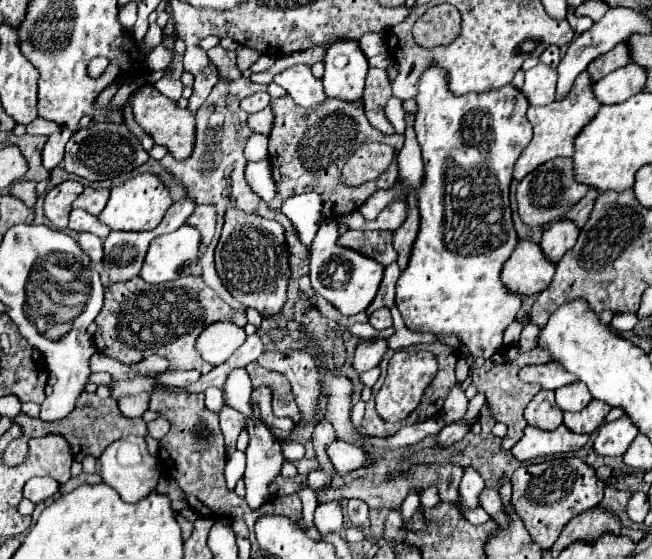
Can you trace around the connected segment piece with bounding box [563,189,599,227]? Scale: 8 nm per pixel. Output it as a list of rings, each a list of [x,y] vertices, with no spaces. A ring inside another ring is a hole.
[[[589,189],[589,193],[567,213],[567,215],[563,215],[565,219],[571,219],[571,221],[575,221],[579,227],[583,227],[585,223],[587,223],[587,217],[591,215],[591,209],[593,209],[593,205],[595,205],[595,197],[597,197],[599,193],[595,193],[595,189]]]

